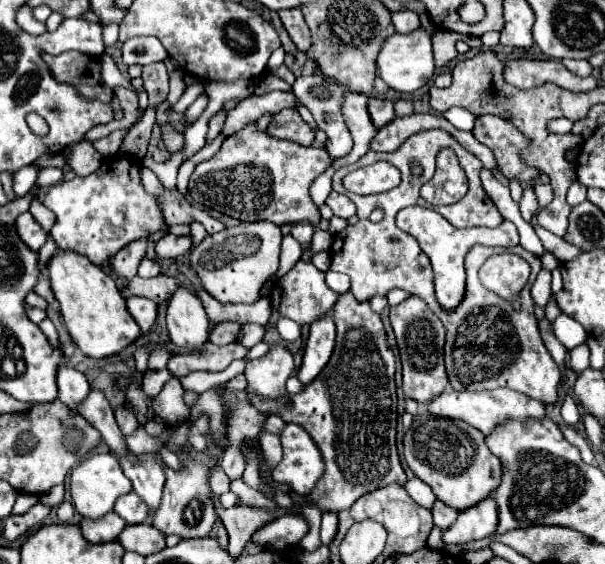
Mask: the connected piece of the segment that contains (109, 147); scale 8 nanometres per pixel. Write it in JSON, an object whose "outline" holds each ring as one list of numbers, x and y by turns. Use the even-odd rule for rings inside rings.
{"outline":[[127,129,113,131,111,135,93,141,93,145,95,145,95,149,97,149,101,155,115,155,117,149,119,149,119,145,121,145,121,141,123,141,123,137,125,137,125,133,127,133]]}

